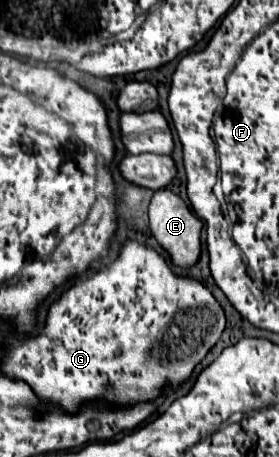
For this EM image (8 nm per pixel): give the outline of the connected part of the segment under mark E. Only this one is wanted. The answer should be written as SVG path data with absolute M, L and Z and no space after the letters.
M167 188L155 192L155 196L151 198L151 204L149 204L149 226L151 226L153 238L161 244L161 248L165 248L169 252L171 262L175 266L187 270L199 262L203 222L187 208L187 204L177 194L173 194Z

